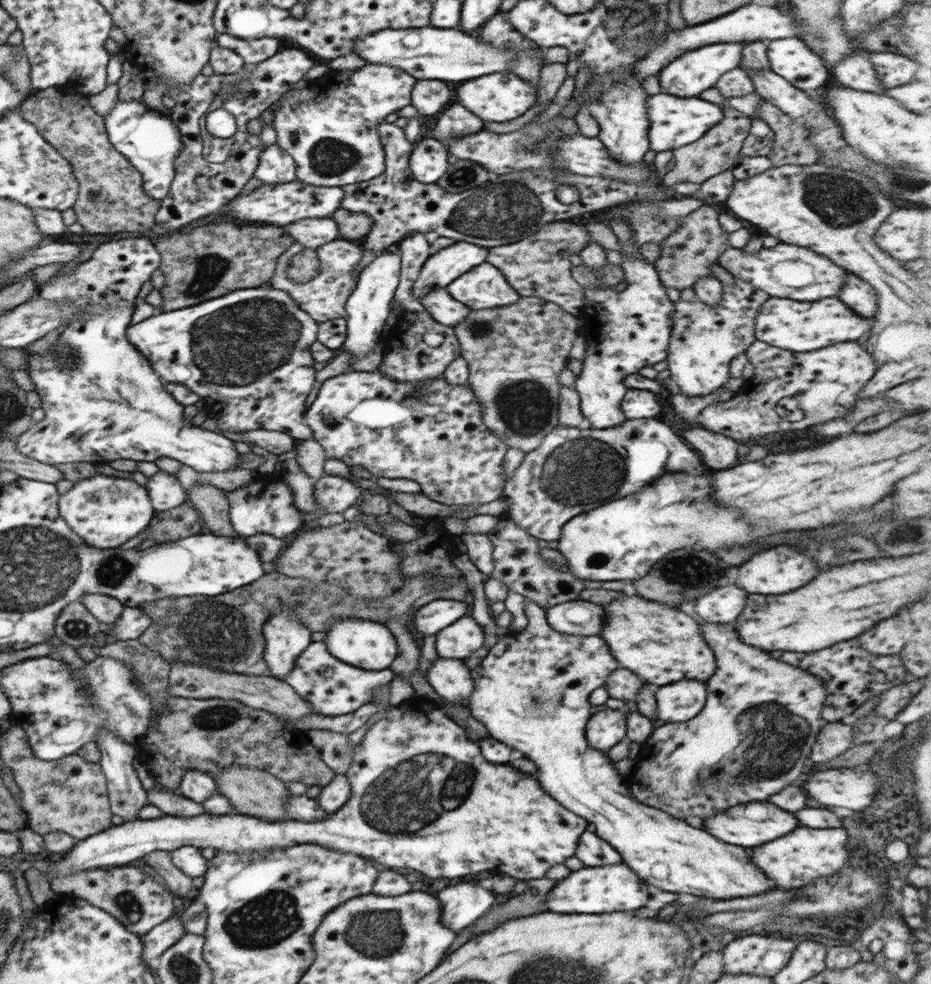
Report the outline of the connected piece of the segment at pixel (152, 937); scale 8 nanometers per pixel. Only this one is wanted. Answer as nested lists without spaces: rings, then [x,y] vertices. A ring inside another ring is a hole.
[[[171,917],[154,926],[150,933],[141,936],[143,944],[143,961],[149,966],[150,960],[160,956],[165,950],[168,950],[177,940],[187,933],[180,918]]]

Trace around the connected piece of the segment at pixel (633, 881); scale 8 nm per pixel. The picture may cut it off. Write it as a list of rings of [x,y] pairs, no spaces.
[[[620,862],[572,872],[568,878],[560,880],[548,894],[544,910],[562,914],[602,914],[614,910],[636,910],[646,906],[648,900],[650,900],[648,884],[638,874],[634,874],[634,870],[630,870],[626,864]]]

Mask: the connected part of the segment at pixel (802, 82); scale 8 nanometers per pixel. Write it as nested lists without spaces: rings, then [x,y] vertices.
[[[801,38],[776,39],[767,45],[770,69],[792,86],[811,92],[831,80],[828,65]]]

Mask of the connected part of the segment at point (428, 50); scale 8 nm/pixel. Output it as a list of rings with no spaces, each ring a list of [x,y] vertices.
[[[432,25],[419,29],[380,29],[358,39],[351,52],[361,56],[367,64],[395,66],[416,80],[438,80],[447,83],[506,71],[517,57],[511,50],[490,46],[479,37],[466,35],[459,28],[439,29]]]

